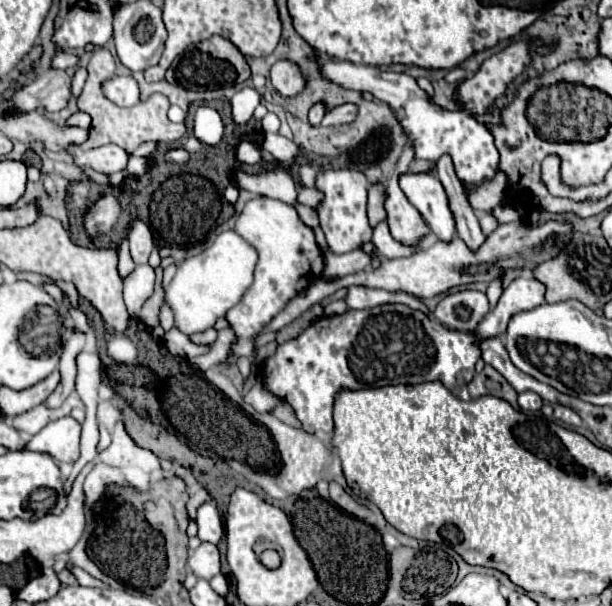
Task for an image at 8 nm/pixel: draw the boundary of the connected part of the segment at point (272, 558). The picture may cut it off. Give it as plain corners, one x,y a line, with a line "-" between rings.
268,549
264,553
260,553
260,561
266,565
268,569
276,569
281,564
281,556
275,550

